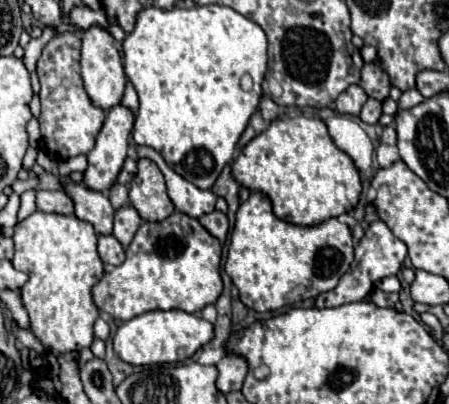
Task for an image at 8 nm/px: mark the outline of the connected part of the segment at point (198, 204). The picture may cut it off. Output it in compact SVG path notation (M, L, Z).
M139 146L137 152L139 152L139 158L141 156L151 158L161 168L161 172L165 174L167 192L169 192L171 202L175 204L175 210L179 210L191 218L201 218L203 214L209 214L215 210L217 196L211 190L201 190L201 188L193 186L191 182L187 182L177 172L173 172L173 168L169 168L169 164L165 164L165 160L159 152L155 152L147 146Z

